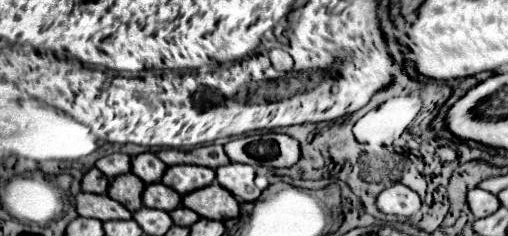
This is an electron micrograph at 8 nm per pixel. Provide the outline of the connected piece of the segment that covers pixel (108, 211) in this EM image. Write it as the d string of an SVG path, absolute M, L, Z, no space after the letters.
M78 193L74 197L74 209L80 217L90 219L132 219L132 213L124 209L122 203L108 199L108 195L92 195L92 193Z

